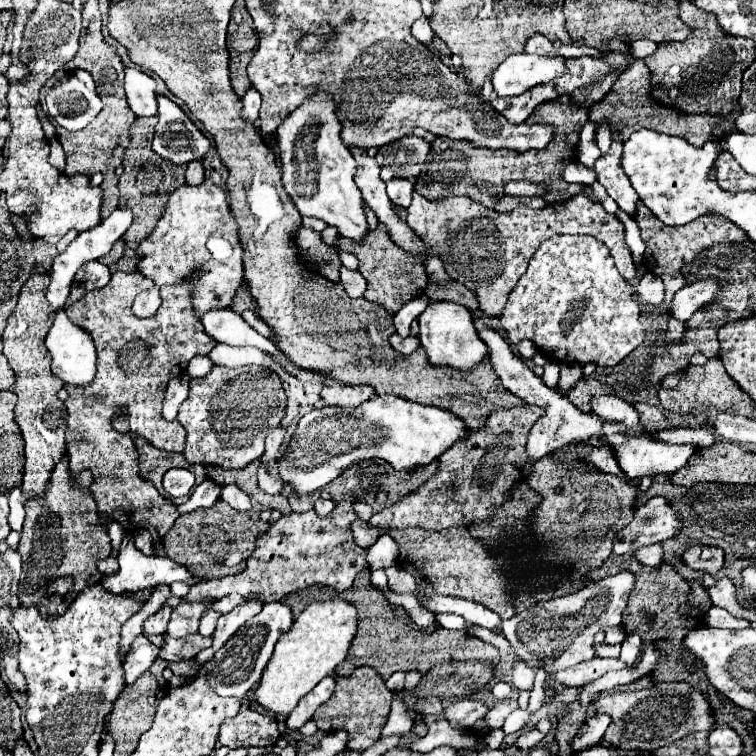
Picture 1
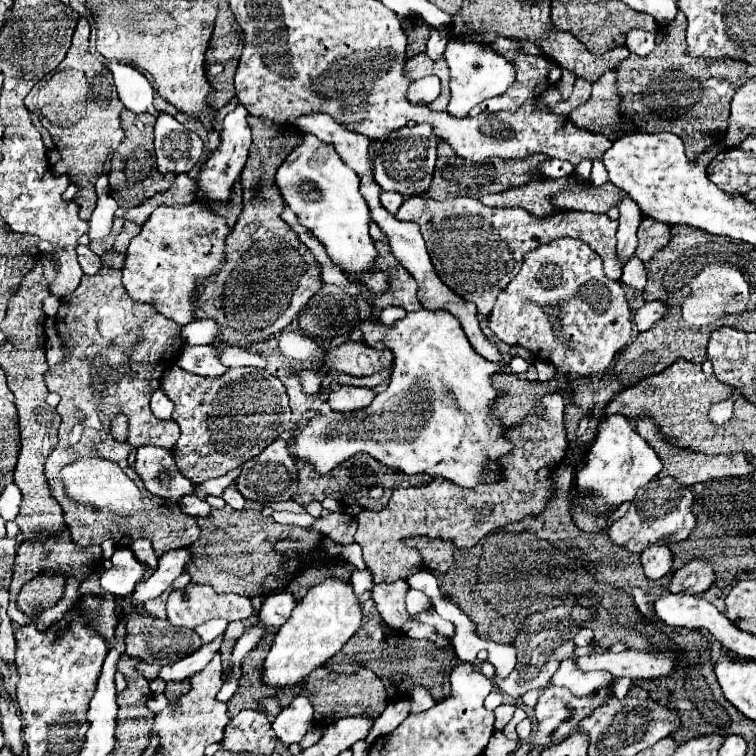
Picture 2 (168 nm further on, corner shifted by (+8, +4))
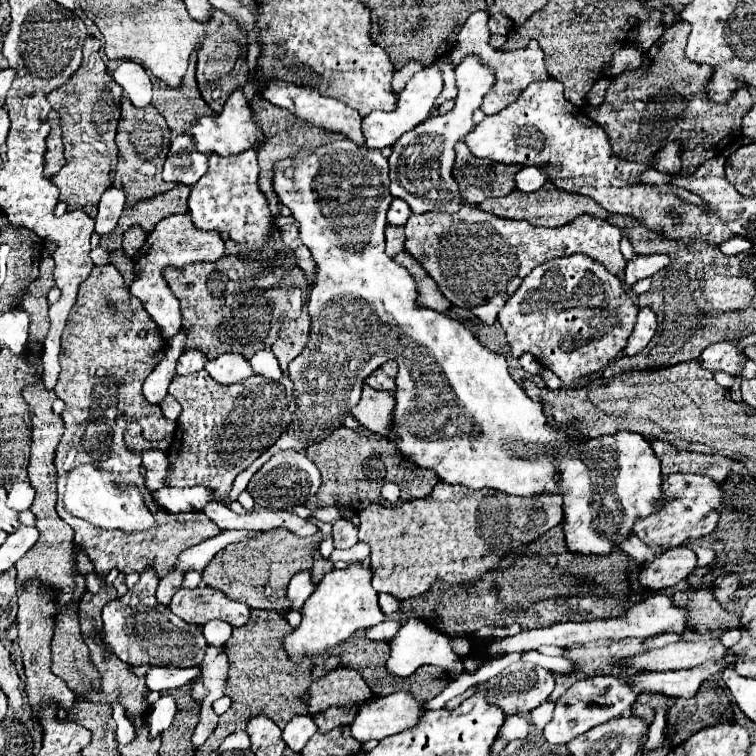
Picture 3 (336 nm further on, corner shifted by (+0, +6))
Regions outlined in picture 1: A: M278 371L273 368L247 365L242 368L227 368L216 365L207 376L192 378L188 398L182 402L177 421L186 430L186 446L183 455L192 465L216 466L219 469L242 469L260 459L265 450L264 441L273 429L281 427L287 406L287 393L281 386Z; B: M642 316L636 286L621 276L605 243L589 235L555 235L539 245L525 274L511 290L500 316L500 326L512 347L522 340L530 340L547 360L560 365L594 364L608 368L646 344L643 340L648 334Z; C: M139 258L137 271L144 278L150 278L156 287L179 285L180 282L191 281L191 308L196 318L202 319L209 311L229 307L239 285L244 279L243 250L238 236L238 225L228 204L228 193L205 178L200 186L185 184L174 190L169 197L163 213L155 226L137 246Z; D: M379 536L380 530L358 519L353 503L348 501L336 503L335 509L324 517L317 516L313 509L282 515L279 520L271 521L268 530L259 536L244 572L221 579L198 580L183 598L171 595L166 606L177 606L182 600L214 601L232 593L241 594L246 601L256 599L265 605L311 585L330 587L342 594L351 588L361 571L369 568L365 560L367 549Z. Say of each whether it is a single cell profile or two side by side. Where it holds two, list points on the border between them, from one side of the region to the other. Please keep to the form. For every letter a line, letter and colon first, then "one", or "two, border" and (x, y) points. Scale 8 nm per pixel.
A: one
B: one
C: one
D: two, border (357, 519), (350, 525), (351, 536), (356, 545), (366, 549)

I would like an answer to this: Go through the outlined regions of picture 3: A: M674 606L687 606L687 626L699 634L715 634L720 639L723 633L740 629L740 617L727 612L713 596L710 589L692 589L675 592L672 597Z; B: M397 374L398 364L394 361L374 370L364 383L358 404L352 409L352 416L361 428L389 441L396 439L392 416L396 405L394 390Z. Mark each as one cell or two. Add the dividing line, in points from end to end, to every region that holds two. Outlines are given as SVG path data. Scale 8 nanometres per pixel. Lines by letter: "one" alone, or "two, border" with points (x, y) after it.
A: one
B: two, border (366, 383), (377, 390), (393, 393)

